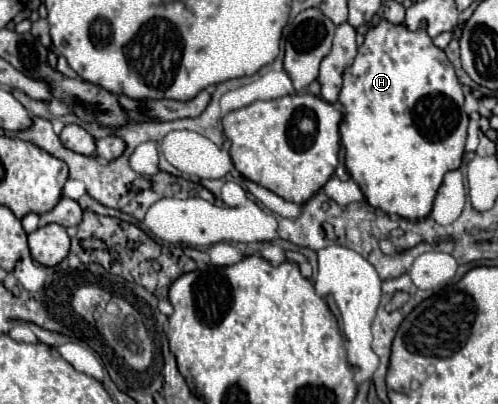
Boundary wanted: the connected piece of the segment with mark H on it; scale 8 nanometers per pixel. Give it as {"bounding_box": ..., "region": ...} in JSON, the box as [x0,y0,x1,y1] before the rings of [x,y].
{"bounding_box":[339,18,469,220],"region":[[[385,18],[377,26],[371,26],[365,34],[365,42],[357,50],[357,56],[355,56],[353,64],[347,66],[345,72],[343,72],[343,88],[339,92],[339,102],[343,106],[343,120],[339,124],[339,134],[341,134],[341,144],[345,148],[345,166],[347,166],[347,172],[351,174],[351,178],[359,184],[365,200],[373,208],[379,208],[387,214],[397,214],[397,216],[407,218],[407,220],[421,220],[421,218],[429,216],[431,208],[433,208],[435,194],[437,194],[437,190],[443,182],[445,172],[461,166],[469,116],[463,112],[463,86],[459,84],[459,80],[455,76],[453,64],[447,60],[445,52],[441,48],[437,48],[433,44],[433,40],[427,36],[425,24],[421,24],[421,28],[415,30],[415,32],[411,32],[405,24],[391,24]]]}

